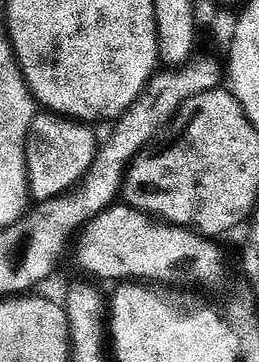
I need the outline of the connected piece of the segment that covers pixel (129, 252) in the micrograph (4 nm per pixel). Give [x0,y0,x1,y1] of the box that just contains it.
[71,204,195,282]

